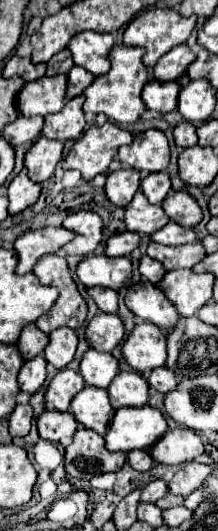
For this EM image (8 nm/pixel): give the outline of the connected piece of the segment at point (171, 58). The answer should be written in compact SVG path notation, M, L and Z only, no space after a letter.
M187 44L183 46L175 46L175 50L167 52L163 58L159 58L159 62L153 68L153 76L155 80L177 80L187 66L195 60L195 54L191 52L191 48Z

